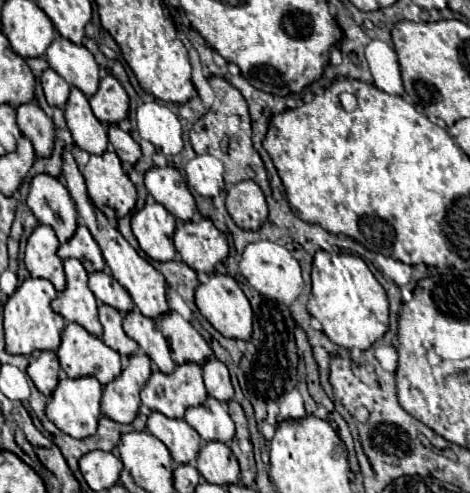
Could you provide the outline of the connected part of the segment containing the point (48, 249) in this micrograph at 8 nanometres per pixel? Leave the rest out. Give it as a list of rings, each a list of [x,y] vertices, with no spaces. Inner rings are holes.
[[[39,224],[27,240],[25,266],[33,278],[51,280],[57,292],[61,292],[65,288],[65,272],[63,272],[63,262],[57,256],[57,248],[59,240],[53,228]]]

